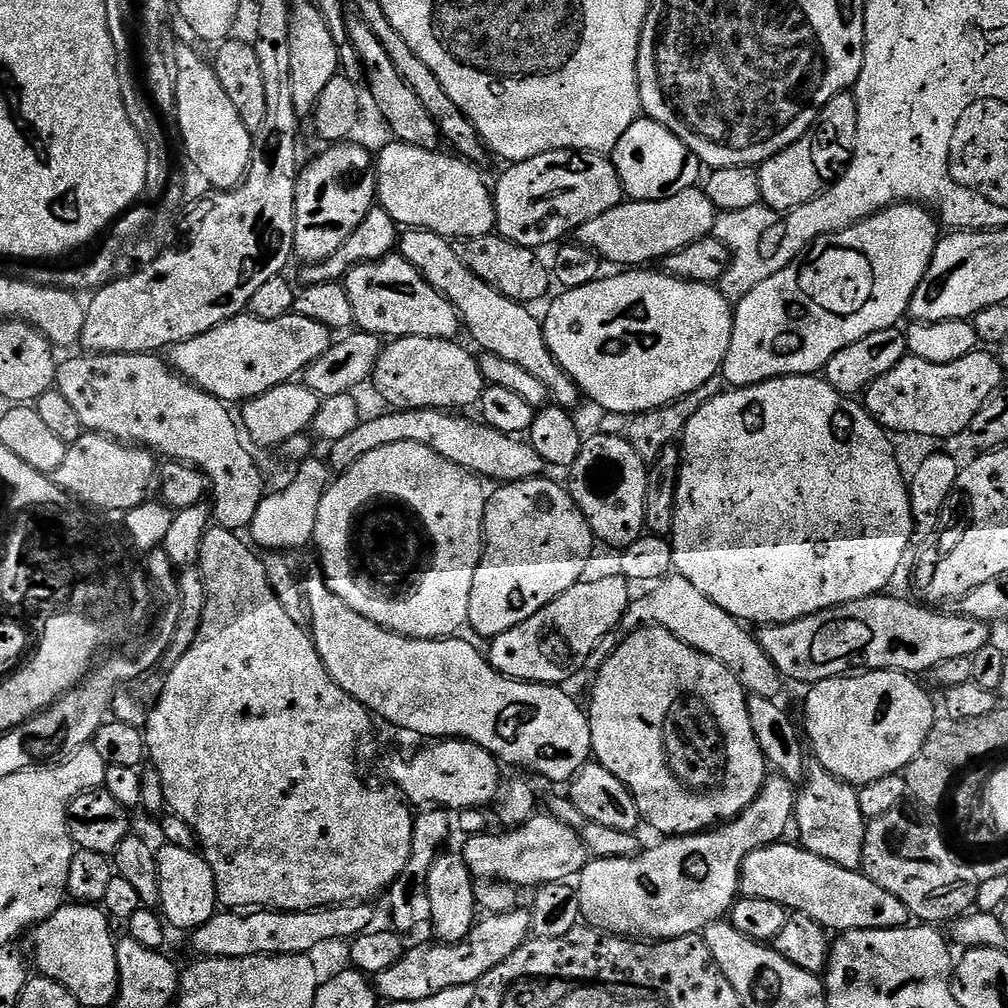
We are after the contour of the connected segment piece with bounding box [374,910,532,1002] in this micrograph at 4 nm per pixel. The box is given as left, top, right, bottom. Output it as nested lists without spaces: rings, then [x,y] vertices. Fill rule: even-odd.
[[[513,910],[500,915],[485,915],[476,922],[465,940],[457,944],[433,942],[420,944],[417,948],[409,947],[390,970],[382,970],[374,978],[374,987],[379,999],[385,1002],[418,1002],[422,998],[434,998],[442,990],[454,986],[473,986],[494,966],[506,962],[514,950],[522,947],[530,939],[532,926],[531,915],[527,911]]]

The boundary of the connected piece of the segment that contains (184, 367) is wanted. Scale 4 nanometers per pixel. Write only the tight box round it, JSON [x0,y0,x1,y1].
[170,314,334,406]

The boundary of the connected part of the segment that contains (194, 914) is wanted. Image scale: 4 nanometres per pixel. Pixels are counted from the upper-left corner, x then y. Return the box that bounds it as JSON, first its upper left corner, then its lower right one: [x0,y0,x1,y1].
[156,843,218,934]

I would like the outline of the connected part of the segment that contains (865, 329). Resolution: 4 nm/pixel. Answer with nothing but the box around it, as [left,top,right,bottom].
[722,202,941,388]

